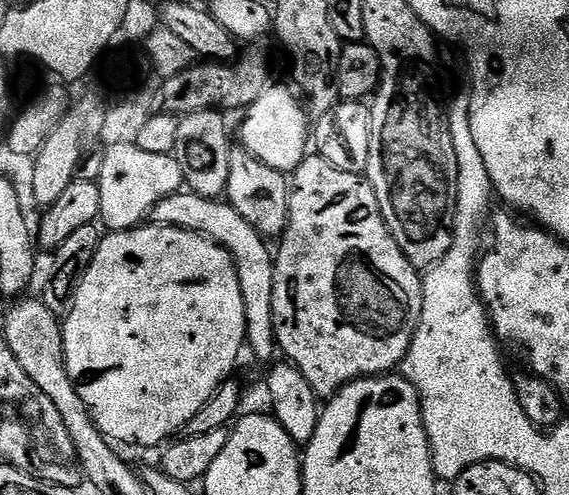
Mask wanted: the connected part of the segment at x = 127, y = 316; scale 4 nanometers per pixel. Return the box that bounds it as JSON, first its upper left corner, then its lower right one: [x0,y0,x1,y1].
[62,223,247,446]

